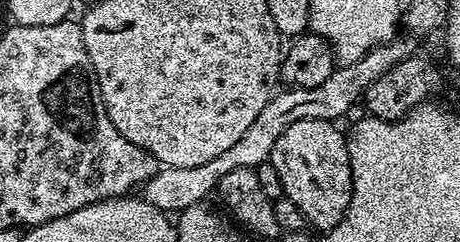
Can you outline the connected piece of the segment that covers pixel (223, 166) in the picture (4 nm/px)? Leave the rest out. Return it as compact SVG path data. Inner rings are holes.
M395 37L389 43L374 47L364 57L360 57L354 64L335 66L332 77L315 87L291 86L290 91L279 90L264 105L264 110L252 121L252 126L245 131L220 157L213 161L207 161L205 165L192 165L192 169L180 169L179 167L159 166L158 172L140 188L140 197L148 205L167 213L177 213L188 209L192 205L209 200L218 190L220 177L232 173L232 169L255 169L261 163L267 162L276 145L276 137L288 129L296 121L308 121L309 119L329 119L338 121L341 115L346 115L354 106L359 106L360 100L365 96L368 85L376 81L376 77L382 77L388 69L392 69L400 61L409 59L415 54L416 47L410 39Z

